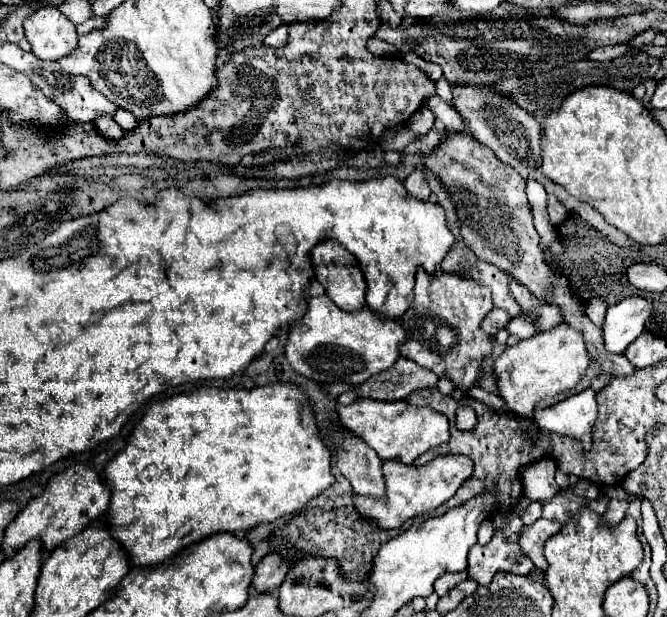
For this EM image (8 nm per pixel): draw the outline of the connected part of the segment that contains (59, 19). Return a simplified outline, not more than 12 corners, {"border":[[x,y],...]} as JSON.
{"border":[[54,6],[24,20],[40,60],[60,60],[76,48],[76,26]]}

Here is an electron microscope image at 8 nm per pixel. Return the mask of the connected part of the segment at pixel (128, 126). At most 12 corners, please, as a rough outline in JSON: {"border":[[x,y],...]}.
{"border":[[117,108],[114,120],[124,132],[136,130],[138,119]]}

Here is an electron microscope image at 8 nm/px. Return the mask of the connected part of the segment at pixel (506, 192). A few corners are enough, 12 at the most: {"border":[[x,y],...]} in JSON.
{"border":[[468,132],[422,156],[480,260],[524,284],[582,332],[602,374],[608,354],[568,280],[544,264],[526,180]]}

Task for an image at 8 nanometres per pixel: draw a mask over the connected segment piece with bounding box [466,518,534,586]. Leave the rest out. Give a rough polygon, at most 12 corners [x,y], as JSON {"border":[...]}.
{"border":[[510,518],[486,546],[472,546],[468,578],[486,586],[500,570],[528,574],[518,546],[520,518]]}

